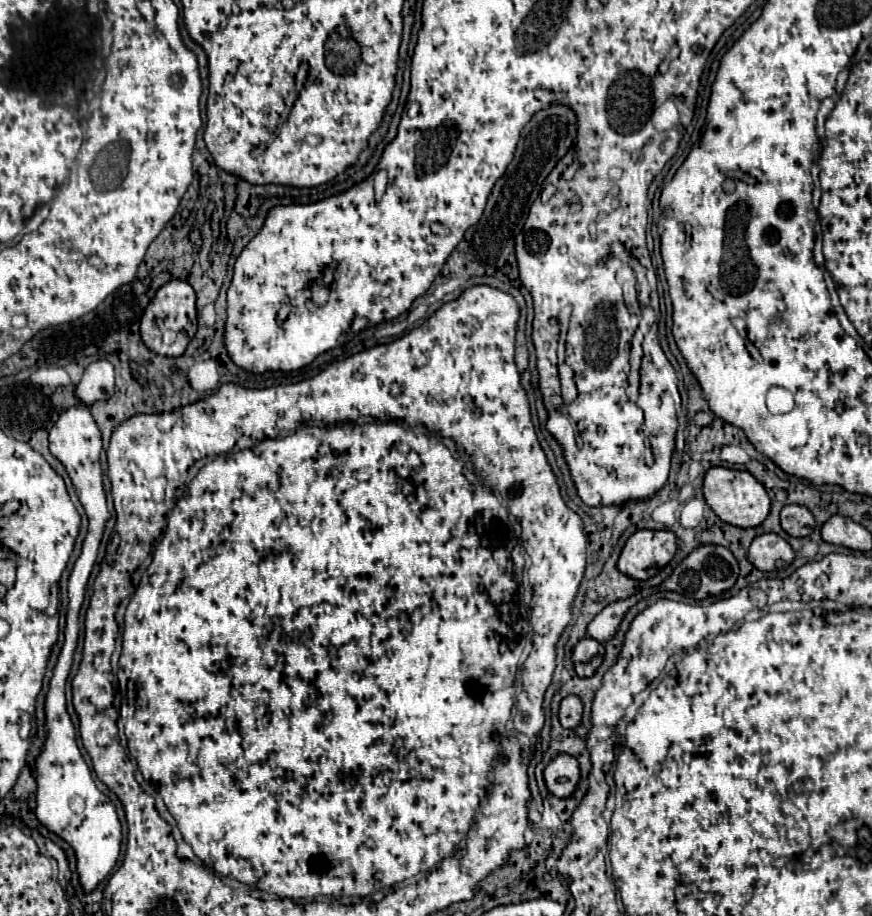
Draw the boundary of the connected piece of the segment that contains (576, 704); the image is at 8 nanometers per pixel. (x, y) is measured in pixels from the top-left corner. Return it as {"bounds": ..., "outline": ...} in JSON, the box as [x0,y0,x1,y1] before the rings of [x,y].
{"bounds":[559,696,583,728],"outline":[[[579,696],[563,698],[559,706],[559,720],[563,728],[577,728],[583,718],[583,702]]]}

